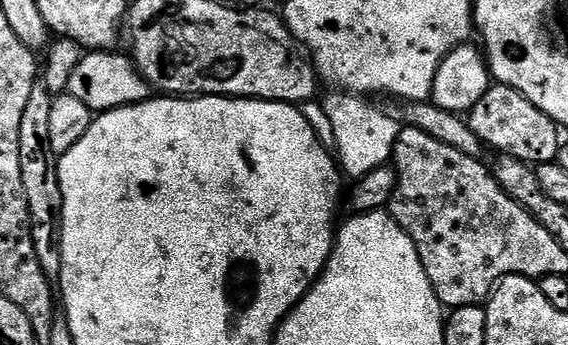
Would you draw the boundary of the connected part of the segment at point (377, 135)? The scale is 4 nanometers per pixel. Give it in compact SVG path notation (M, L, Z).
M335 93L328 101L324 100L322 106L329 115L329 123L333 123L338 164L348 178L361 178L392 160L401 128L400 122L392 114L391 118L389 114L382 113L377 106L370 105L351 93Z

